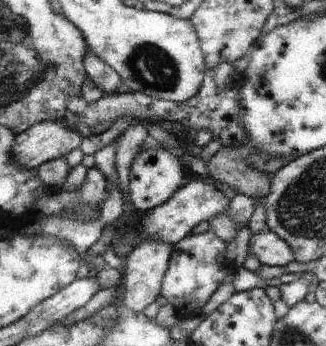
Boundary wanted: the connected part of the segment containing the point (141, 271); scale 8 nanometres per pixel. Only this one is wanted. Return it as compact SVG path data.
M145 237L137 241L134 249L124 259L124 278L121 280L124 287L122 301L134 312L143 313L149 305L153 305L161 297L162 283L170 266L172 251L172 244Z

